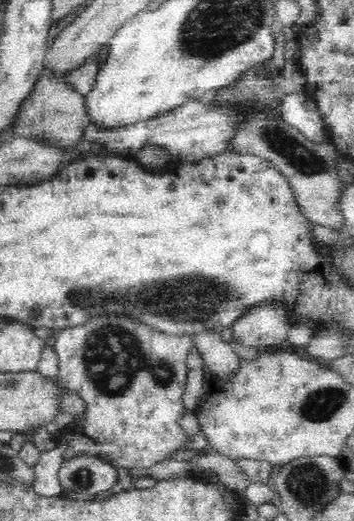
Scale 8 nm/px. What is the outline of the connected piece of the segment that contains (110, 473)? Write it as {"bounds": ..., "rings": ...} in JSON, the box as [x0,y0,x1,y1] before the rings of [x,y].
{"bounds":[59,456,117,494],"rings":[[[77,456],[70,462],[61,464],[59,480],[62,488],[68,491],[99,494],[111,490],[117,484],[117,468],[96,457]]]}

